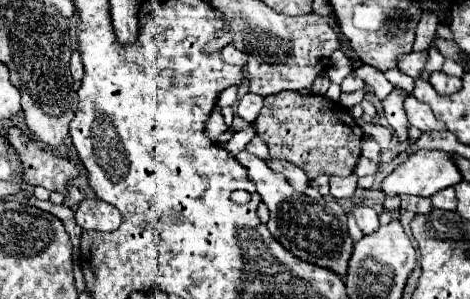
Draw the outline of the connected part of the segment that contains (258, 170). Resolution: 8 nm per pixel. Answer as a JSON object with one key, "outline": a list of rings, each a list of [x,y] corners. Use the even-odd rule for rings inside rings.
{"outline":[[[247,150],[239,152],[237,160],[247,170],[249,180],[257,186],[259,196],[263,198],[263,202],[267,204],[267,208],[271,212],[271,220],[269,220],[267,228],[275,236],[275,240],[281,242],[293,256],[297,256],[309,264],[333,270],[335,274],[345,278],[349,258],[353,254],[353,240],[349,236],[345,210],[335,200],[321,198],[321,204],[319,204],[317,200],[311,200],[309,196],[295,192],[289,186],[289,182],[283,178],[283,174],[273,172],[265,164],[265,160],[249,154]],[[299,198],[303,198],[303,202],[297,202]]]}

